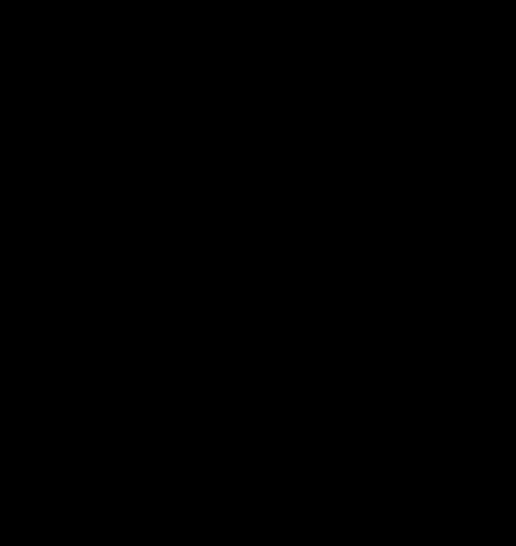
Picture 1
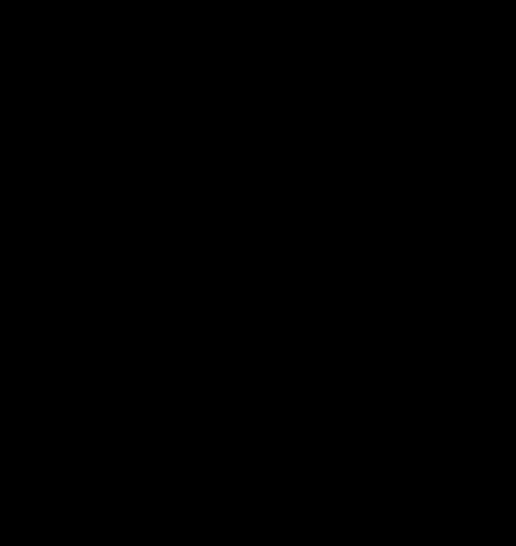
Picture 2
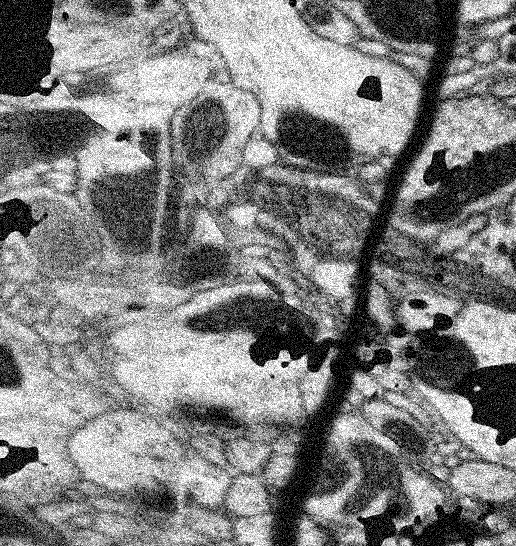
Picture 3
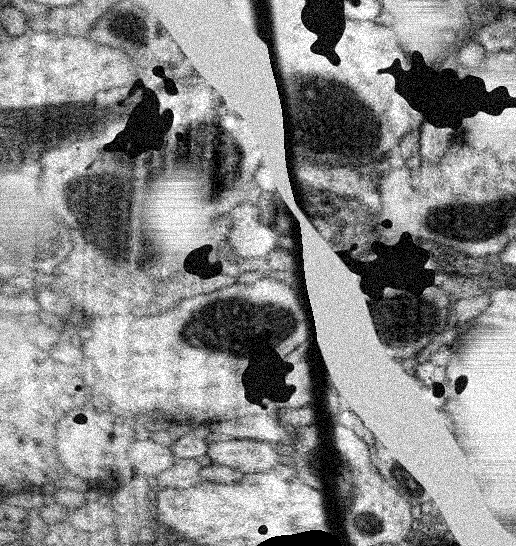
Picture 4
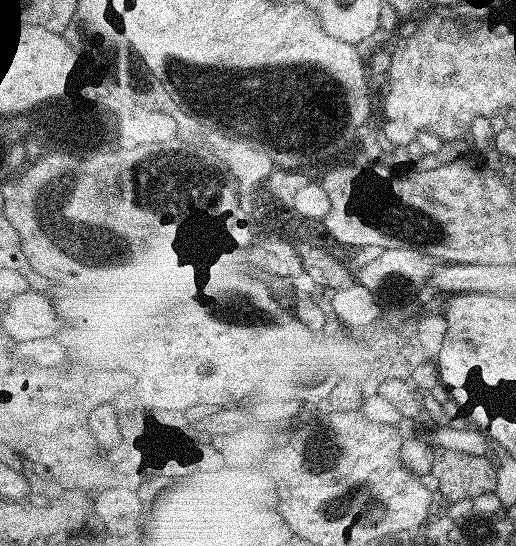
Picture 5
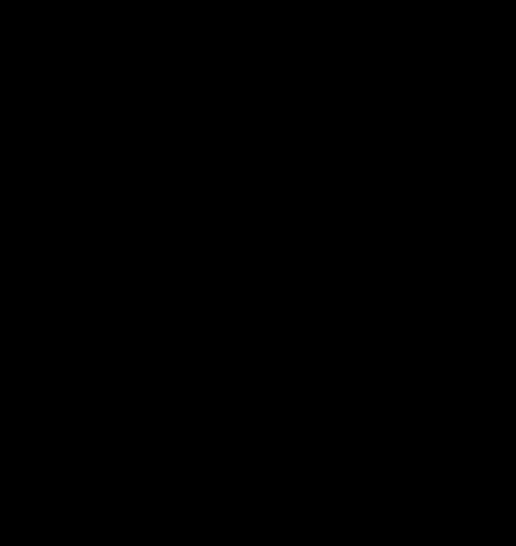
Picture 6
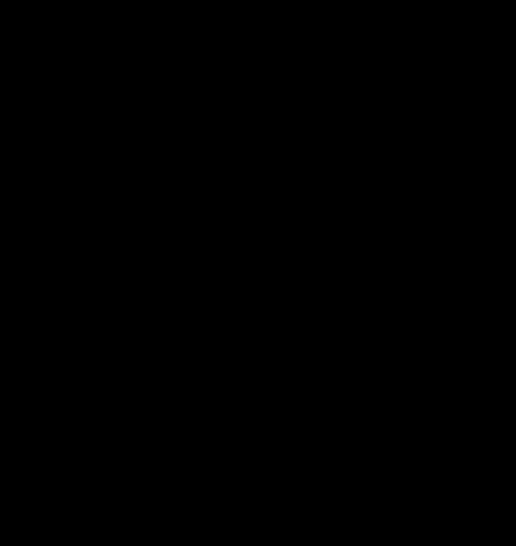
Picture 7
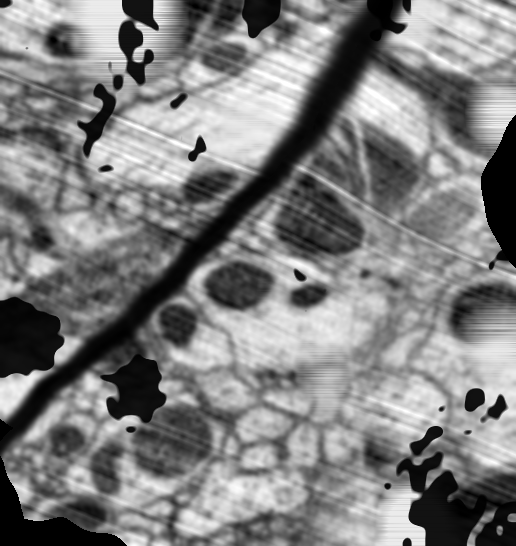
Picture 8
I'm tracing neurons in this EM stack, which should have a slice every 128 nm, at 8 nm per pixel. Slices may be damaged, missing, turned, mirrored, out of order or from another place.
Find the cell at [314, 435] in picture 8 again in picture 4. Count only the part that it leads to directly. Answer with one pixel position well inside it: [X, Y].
[185, 475]

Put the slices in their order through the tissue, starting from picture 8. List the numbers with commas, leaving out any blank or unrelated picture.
8, 3, 4, 5

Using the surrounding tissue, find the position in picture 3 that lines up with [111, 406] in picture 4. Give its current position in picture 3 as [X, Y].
[141, 412]

